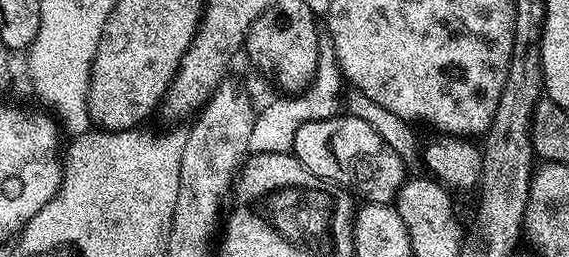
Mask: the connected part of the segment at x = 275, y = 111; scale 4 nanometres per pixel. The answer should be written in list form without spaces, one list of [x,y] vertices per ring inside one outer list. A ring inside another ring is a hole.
[[[318,71],[305,91],[287,96],[285,98],[287,101],[272,102],[263,113],[261,110],[254,118],[250,153],[254,155],[290,153],[294,148],[297,132],[300,131],[300,127],[304,127],[304,123],[323,121],[329,117],[339,116],[338,104],[342,101],[342,89],[344,90],[344,78],[341,73]]]

